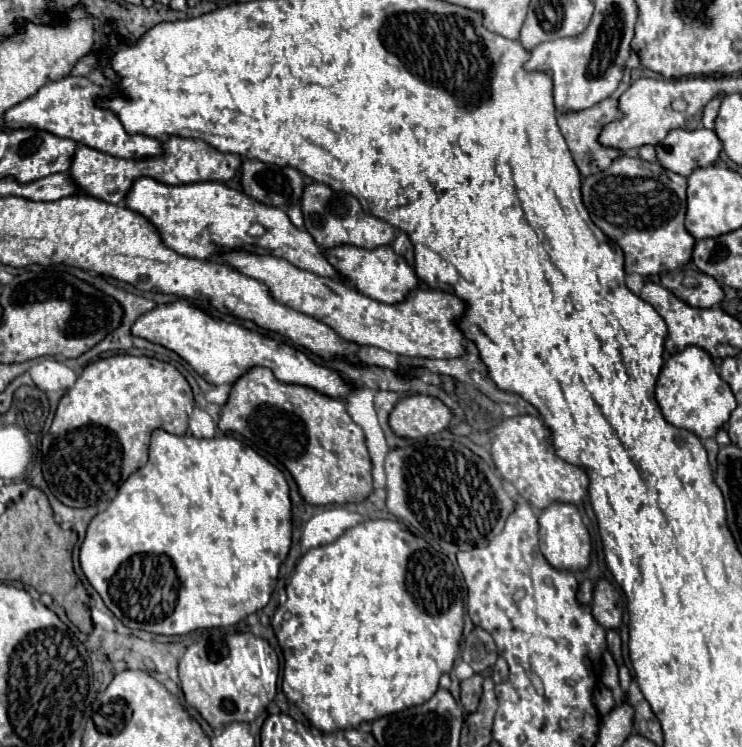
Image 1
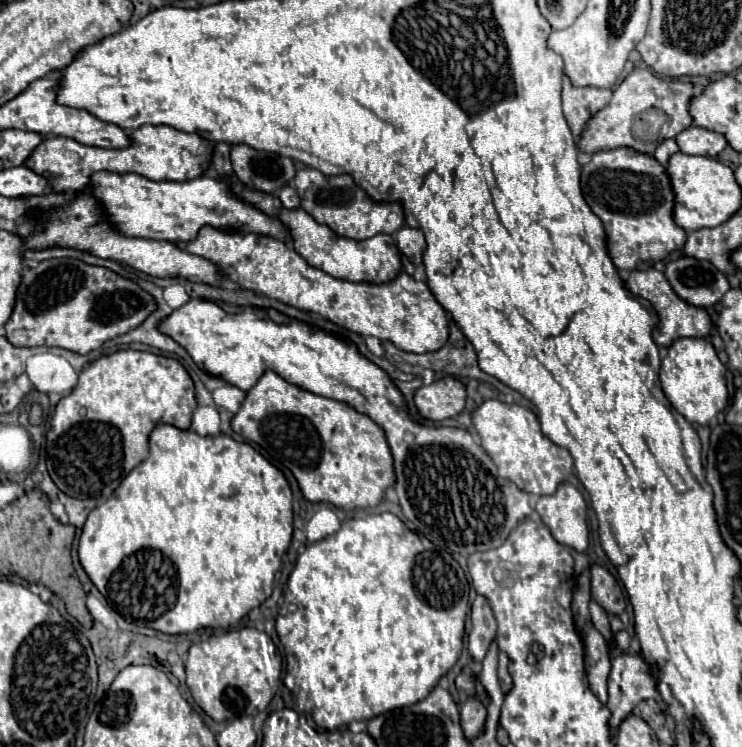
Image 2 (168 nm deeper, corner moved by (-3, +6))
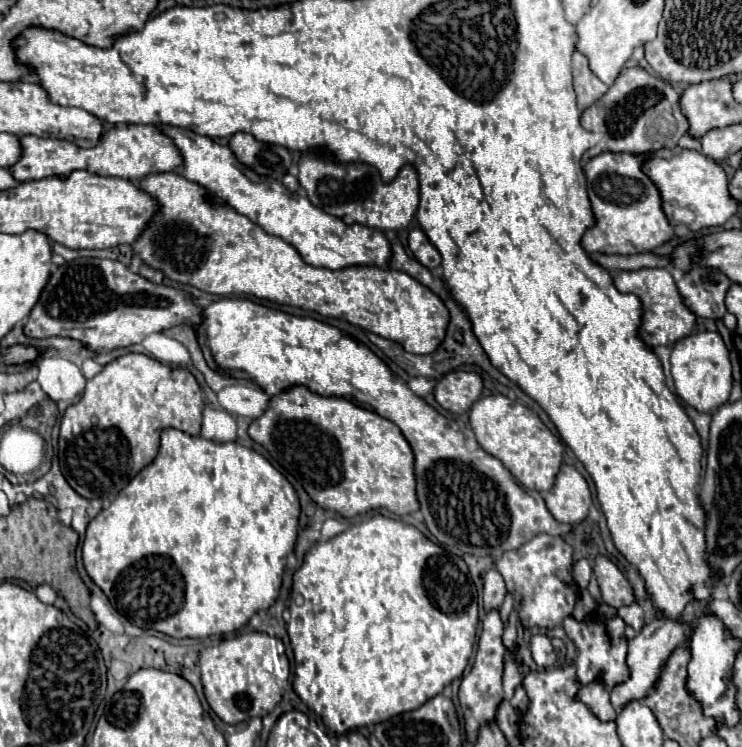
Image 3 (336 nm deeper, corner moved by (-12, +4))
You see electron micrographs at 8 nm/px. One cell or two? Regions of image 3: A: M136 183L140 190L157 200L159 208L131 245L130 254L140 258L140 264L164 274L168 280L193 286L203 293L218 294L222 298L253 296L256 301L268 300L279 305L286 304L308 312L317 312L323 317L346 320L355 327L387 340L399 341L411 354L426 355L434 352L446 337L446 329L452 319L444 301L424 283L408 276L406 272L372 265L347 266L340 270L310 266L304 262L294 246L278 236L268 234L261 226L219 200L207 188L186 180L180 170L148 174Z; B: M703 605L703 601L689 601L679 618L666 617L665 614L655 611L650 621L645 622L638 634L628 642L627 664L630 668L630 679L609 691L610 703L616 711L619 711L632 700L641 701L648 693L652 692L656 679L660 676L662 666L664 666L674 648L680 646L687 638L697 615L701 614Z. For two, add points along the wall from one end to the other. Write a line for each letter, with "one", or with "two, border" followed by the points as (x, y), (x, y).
A: one
B: one

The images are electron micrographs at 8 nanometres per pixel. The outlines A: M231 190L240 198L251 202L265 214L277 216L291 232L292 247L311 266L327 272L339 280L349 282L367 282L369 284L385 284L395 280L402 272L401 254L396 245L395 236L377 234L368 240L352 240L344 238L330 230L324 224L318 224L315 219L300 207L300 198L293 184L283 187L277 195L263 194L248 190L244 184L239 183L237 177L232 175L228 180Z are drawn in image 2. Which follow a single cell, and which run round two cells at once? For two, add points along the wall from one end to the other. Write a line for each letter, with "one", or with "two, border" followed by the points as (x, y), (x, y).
A: two, border (277, 195), (280, 203), (287, 209), (300, 207)

